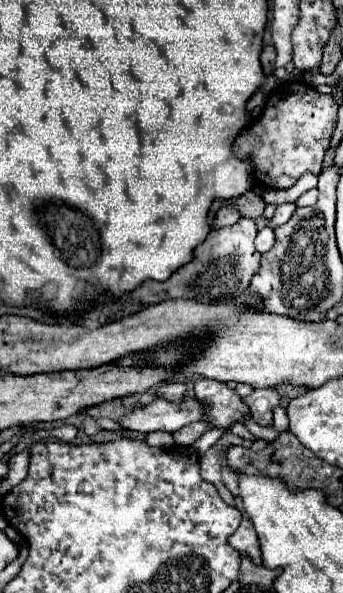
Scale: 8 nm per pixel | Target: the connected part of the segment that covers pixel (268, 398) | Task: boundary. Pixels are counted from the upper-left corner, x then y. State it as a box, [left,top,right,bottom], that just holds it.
[244,389,280,427]

